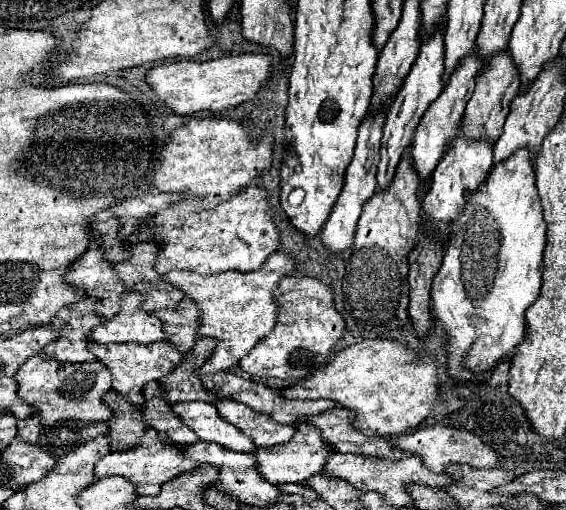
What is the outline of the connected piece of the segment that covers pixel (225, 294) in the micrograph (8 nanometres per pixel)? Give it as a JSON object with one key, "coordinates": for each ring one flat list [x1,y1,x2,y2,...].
{"coordinates":[[277,251,263,263,261,269,249,273,223,271,223,273,213,273,209,277,203,277,197,271,175,269,163,277,165,281,175,283,187,297,197,301,201,309,199,333,203,337,215,337,219,341,211,359,197,371,199,375,231,369,257,345,257,341,261,341,273,331,279,315,279,305,275,303,275,289,279,281,287,275,293,275,295,269,297,269,295,259,291,259,283,251]]}

